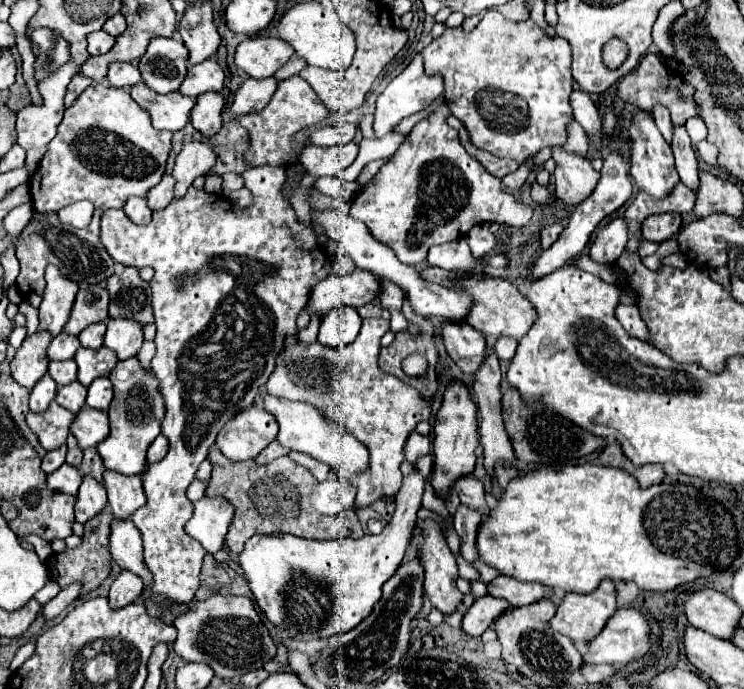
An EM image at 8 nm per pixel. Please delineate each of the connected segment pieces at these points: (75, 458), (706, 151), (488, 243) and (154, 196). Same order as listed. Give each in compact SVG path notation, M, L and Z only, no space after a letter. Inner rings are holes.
M68 434L68 456L66 456L66 462L70 464L70 466L80 466L80 462L82 462L82 450L78 448L78 442L76 442L76 438L74 438L74 434Z
M702 140L702 142L698 142L696 144L696 148L698 148L698 154L702 156L702 160L708 164L708 166L712 166L712 168L718 168L718 148L716 146L712 146L710 142L706 142L706 140Z
M480 223L473 226L464 237L475 258L482 258L495 249L499 242L489 229L489 223Z
M164 174L162 182L156 184L154 190L148 192L146 202L148 202L150 210L162 210L166 204L170 204L172 198L174 198L172 190L174 190L174 178L170 174Z

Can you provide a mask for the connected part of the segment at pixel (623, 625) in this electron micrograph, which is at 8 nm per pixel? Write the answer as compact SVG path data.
M620 608L614 618L604 626L600 636L596 636L586 646L584 660L588 664L614 664L614 666L626 666L632 660L646 658L650 654L650 624L648 620L636 610L636 608Z

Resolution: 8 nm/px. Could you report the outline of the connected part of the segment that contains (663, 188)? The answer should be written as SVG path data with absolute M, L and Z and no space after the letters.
M638 112L632 120L630 126L630 142L632 142L632 150L630 150L630 176L634 178L636 186L646 192L652 198L664 198L666 194L670 194L670 190L680 182L678 172L674 168L674 156L670 146L666 144L666 140L662 138L660 130L654 124L652 114L648 112Z

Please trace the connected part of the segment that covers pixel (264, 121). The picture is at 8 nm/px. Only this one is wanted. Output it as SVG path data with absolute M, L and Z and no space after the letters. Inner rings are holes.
M292 76L288 80L282 80L270 100L270 104L258 112L258 114L246 114L238 118L238 122L250 132L250 150L246 152L246 162L250 166L258 164L272 164L280 166L282 162L292 162L294 160L294 150L292 150L292 138L298 130L314 126L322 122L330 112L326 106L322 106L320 98L314 94L314 90L300 78Z

